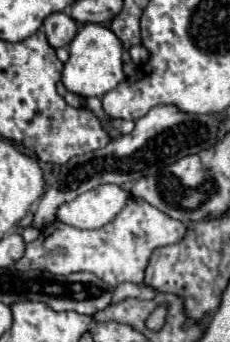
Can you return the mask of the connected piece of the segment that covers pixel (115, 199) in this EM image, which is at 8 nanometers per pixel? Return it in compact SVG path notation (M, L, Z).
M103 184L95 192L85 192L77 200L63 204L57 210L57 220L75 228L101 228L115 220L129 196L131 194L117 184Z

